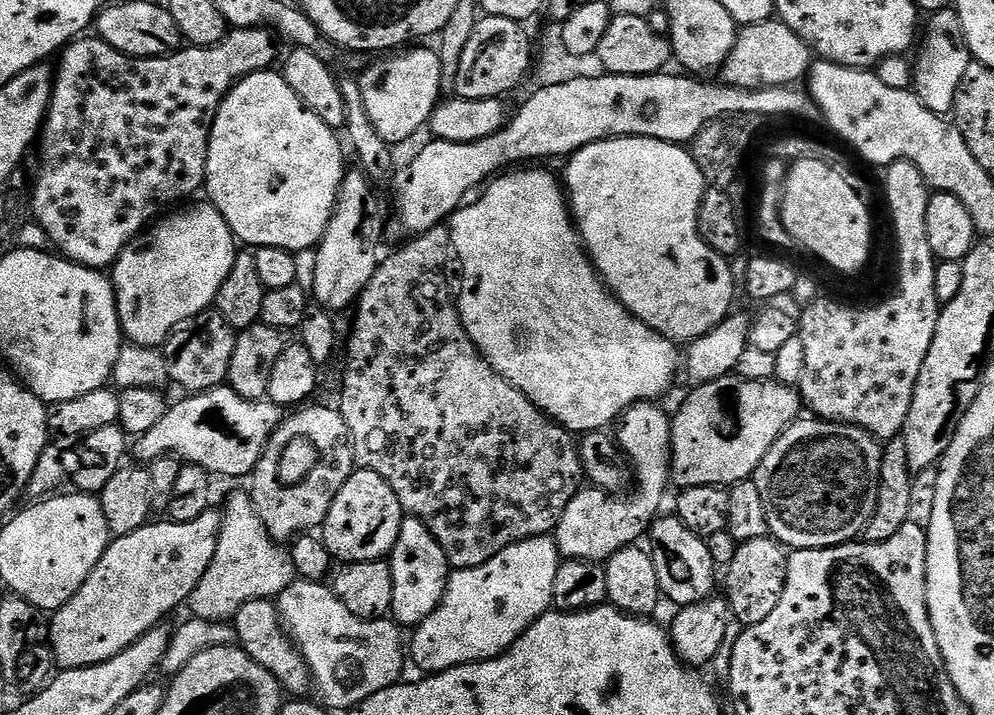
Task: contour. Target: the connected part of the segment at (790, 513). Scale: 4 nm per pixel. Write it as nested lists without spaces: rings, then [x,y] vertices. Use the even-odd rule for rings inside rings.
[[[797,418],[770,446],[766,458],[756,468],[755,481],[766,506],[769,533],[792,550],[836,548],[855,541],[870,522],[878,506],[882,444],[875,436],[853,424],[839,424],[819,418]]]

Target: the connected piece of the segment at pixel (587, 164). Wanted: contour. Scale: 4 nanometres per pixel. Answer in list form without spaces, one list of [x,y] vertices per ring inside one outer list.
[[[614,136],[610,140],[599,140],[590,146],[580,148],[577,152],[567,157],[562,175],[562,184],[566,189],[568,206],[572,213],[572,223],[576,225],[580,233],[580,243],[584,245],[584,251],[588,259],[592,261],[596,271],[599,272],[601,280],[612,295],[617,296],[626,306],[626,310],[633,312],[639,320],[646,322],[658,334],[662,334],[673,342],[691,342],[697,340],[702,334],[714,330],[733,311],[732,295],[738,292],[738,284],[732,281],[732,268],[725,257],[719,256],[698,234],[698,206],[704,197],[705,182],[702,170],[694,162],[691,151],[679,144],[667,144],[654,138],[642,138],[641,136]]]

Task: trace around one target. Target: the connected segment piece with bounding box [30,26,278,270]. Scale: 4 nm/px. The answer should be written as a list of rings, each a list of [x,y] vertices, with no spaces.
[[[261,26],[259,28],[232,28],[227,32],[226,35],[222,38],[222,42],[218,42],[214,46],[209,48],[194,48],[191,46],[181,47],[180,51],[173,52],[171,56],[127,56],[122,54],[118,50],[114,50],[105,40],[99,38],[77,38],[68,45],[67,48],[63,49],[59,53],[58,61],[60,60],[60,65],[55,65],[54,68],[54,79],[52,81],[52,97],[48,103],[48,115],[44,118],[44,125],[40,129],[40,134],[38,137],[38,149],[40,148],[40,165],[36,168],[36,177],[32,180],[32,200],[30,196],[30,216],[31,219],[36,219],[36,224],[41,228],[42,231],[48,235],[48,240],[53,244],[51,247],[55,249],[59,255],[63,256],[66,260],[72,260],[75,264],[81,264],[87,268],[94,268],[97,270],[108,270],[111,269],[112,265],[115,264],[116,260],[122,254],[122,250],[129,244],[130,241],[136,239],[141,232],[145,231],[163,213],[165,210],[171,209],[173,206],[171,204],[176,204],[179,200],[187,201],[189,198],[187,196],[192,196],[196,191],[203,189],[206,184],[206,162],[208,161],[208,143],[210,142],[210,134],[212,133],[212,123],[214,118],[218,114],[218,110],[222,106],[222,102],[228,96],[228,91],[232,89],[240,80],[244,80],[250,74],[255,72],[263,72],[265,70],[271,69],[272,64],[276,60],[276,44],[278,45],[278,40],[275,35],[269,29]]]

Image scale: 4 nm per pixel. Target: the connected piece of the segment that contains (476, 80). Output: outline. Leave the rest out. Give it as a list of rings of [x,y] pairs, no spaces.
[[[481,15],[458,62],[455,95],[467,100],[498,100],[514,91],[527,74],[529,77],[534,66],[534,48],[532,52],[532,40],[524,33],[524,28],[518,20]]]

